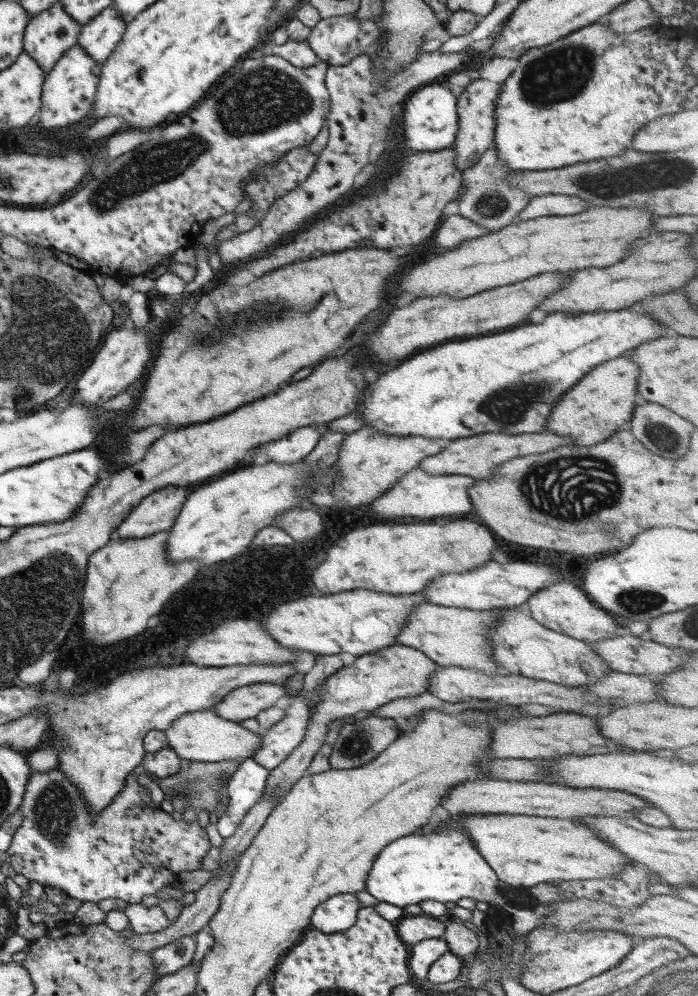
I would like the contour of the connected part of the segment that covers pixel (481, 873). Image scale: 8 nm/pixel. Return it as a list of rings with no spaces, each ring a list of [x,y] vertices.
[[[460,813],[447,815],[445,827],[439,831],[427,833],[414,833],[402,837],[400,840],[390,842],[380,856],[377,856],[371,872],[365,882],[365,890],[375,896],[380,902],[389,902],[405,908],[408,904],[420,904],[422,901],[457,902],[460,898],[473,898],[490,905],[500,905],[501,897],[497,895],[497,886],[501,881],[494,869],[486,862],[486,859],[478,852],[475,842],[469,834],[457,823],[461,816],[470,815]]]

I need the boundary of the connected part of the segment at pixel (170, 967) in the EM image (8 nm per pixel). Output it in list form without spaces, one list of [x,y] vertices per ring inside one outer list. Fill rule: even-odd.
[[[192,935],[174,939],[171,943],[154,950],[152,958],[159,978],[190,965],[194,952],[196,952],[196,938]]]

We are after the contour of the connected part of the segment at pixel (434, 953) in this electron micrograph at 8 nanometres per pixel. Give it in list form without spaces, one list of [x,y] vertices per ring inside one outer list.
[[[440,937],[424,939],[410,946],[409,969],[411,974],[417,976],[418,979],[427,978],[432,964],[448,951],[446,941]]]

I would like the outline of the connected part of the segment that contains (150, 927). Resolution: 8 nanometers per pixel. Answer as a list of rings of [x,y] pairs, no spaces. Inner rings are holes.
[[[127,903],[124,914],[129,918],[129,926],[137,934],[159,932],[170,924],[164,910],[157,905],[146,907],[142,903]]]

